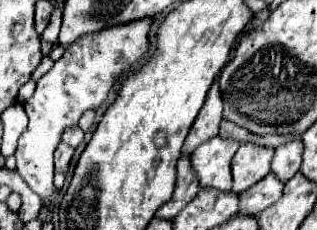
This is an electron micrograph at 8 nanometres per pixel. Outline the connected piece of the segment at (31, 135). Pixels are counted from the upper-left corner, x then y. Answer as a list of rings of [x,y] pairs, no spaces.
[[[142,17],[130,23],[104,27],[98,33],[88,33],[78,37],[70,49],[54,63],[54,67],[36,83],[34,95],[24,103],[28,113],[28,127],[18,139],[16,171],[28,183],[28,187],[38,193],[48,203],[54,193],[54,149],[62,141],[62,133],[68,127],[76,127],[86,111],[96,111],[108,99],[112,85],[128,73],[128,69],[138,63],[150,49],[148,31],[154,17]]]

